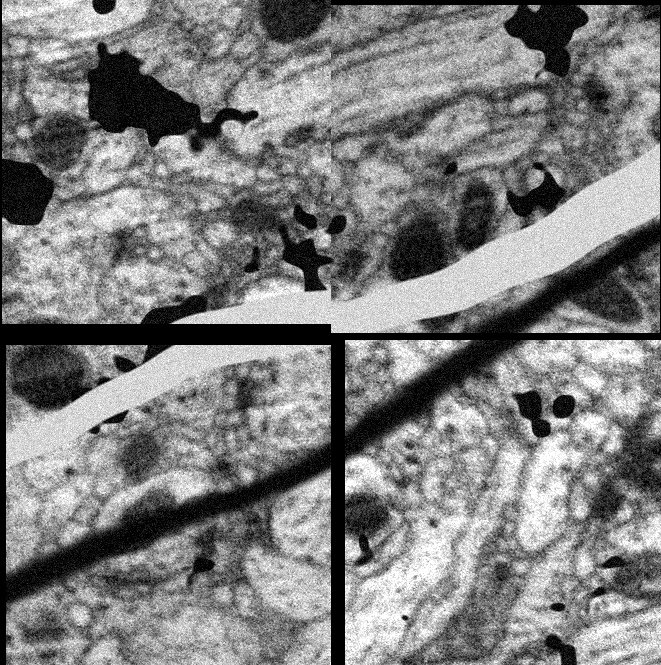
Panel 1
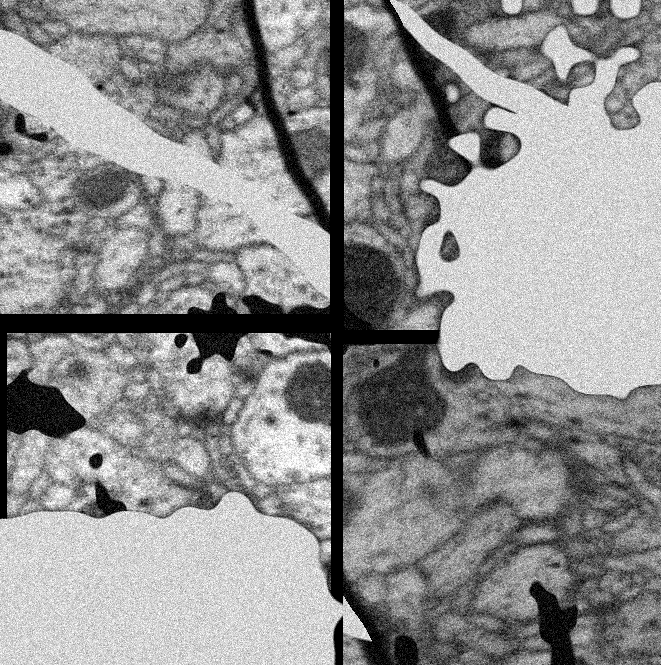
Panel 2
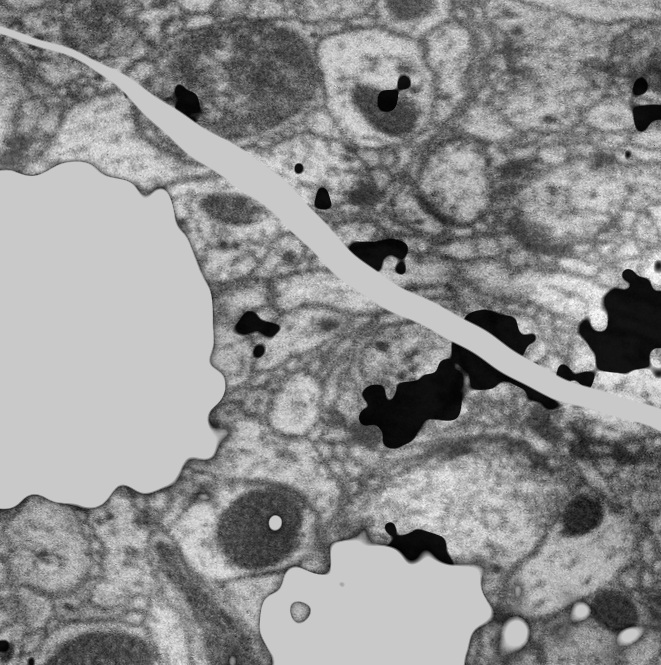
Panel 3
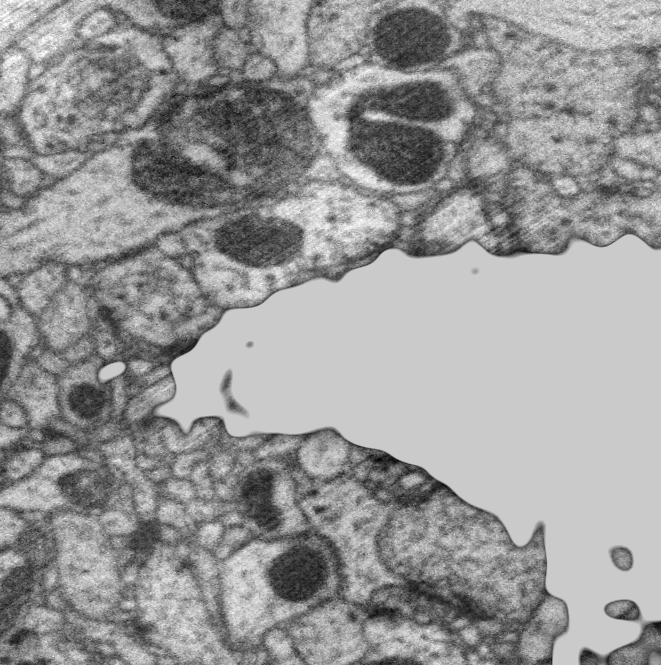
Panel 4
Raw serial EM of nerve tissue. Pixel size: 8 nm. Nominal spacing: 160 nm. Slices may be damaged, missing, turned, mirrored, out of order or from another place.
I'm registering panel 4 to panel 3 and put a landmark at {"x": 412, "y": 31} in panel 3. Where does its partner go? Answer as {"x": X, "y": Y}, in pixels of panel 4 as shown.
{"x": 415, "y": 73}

